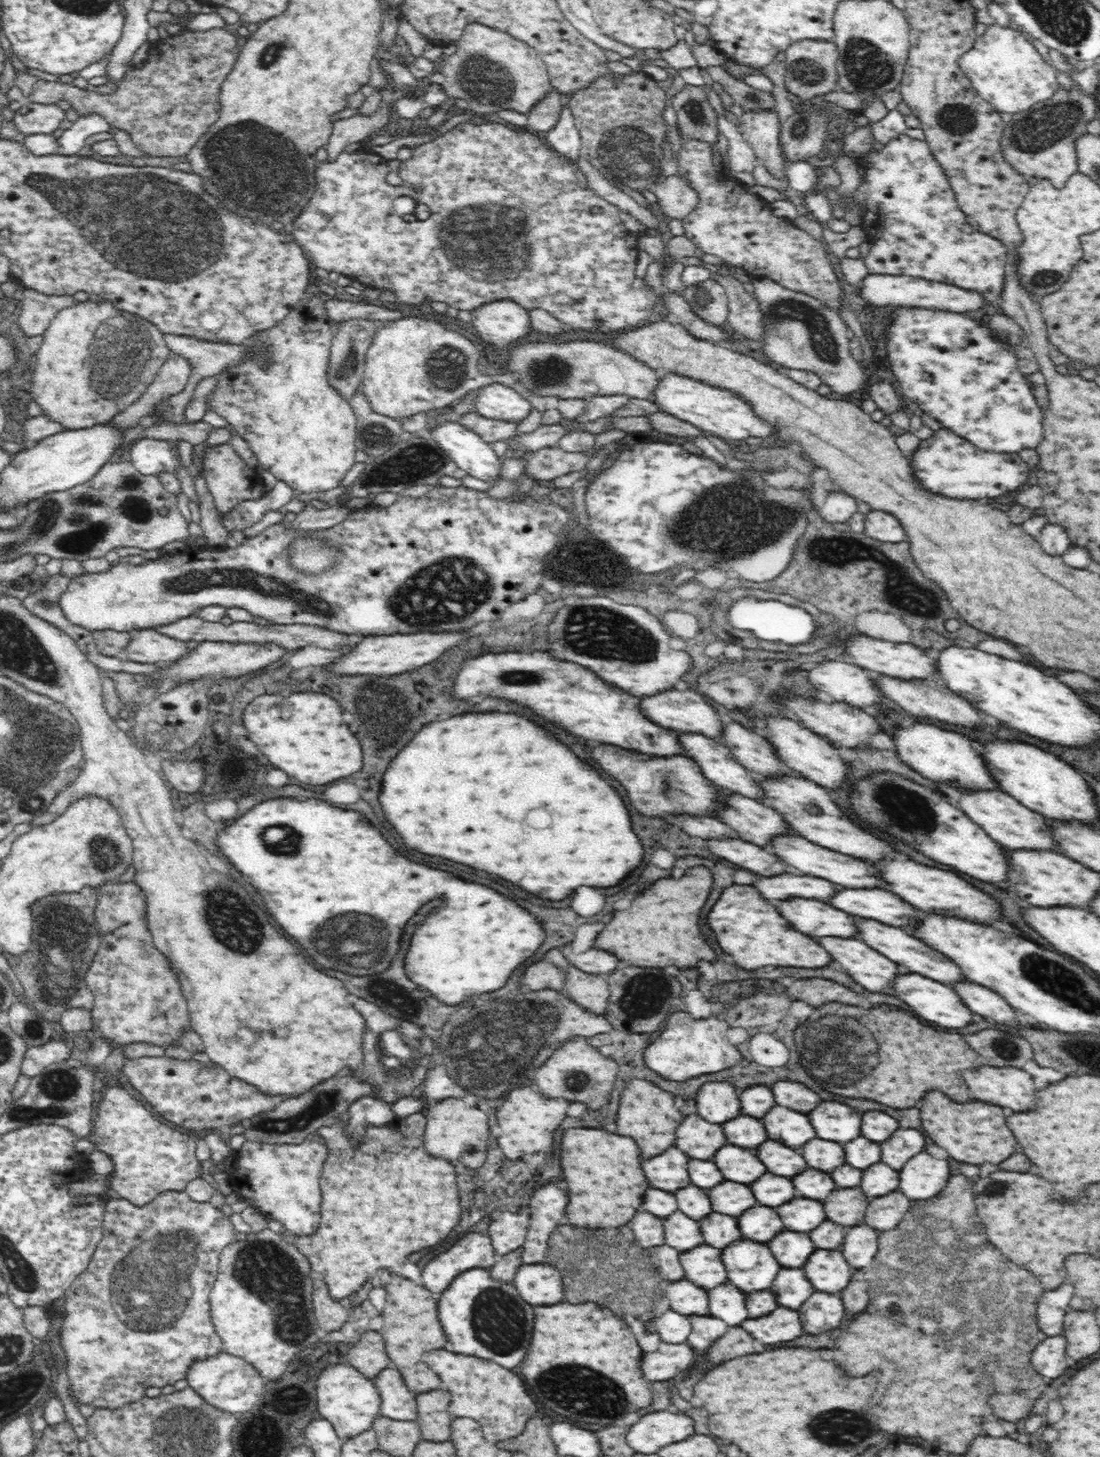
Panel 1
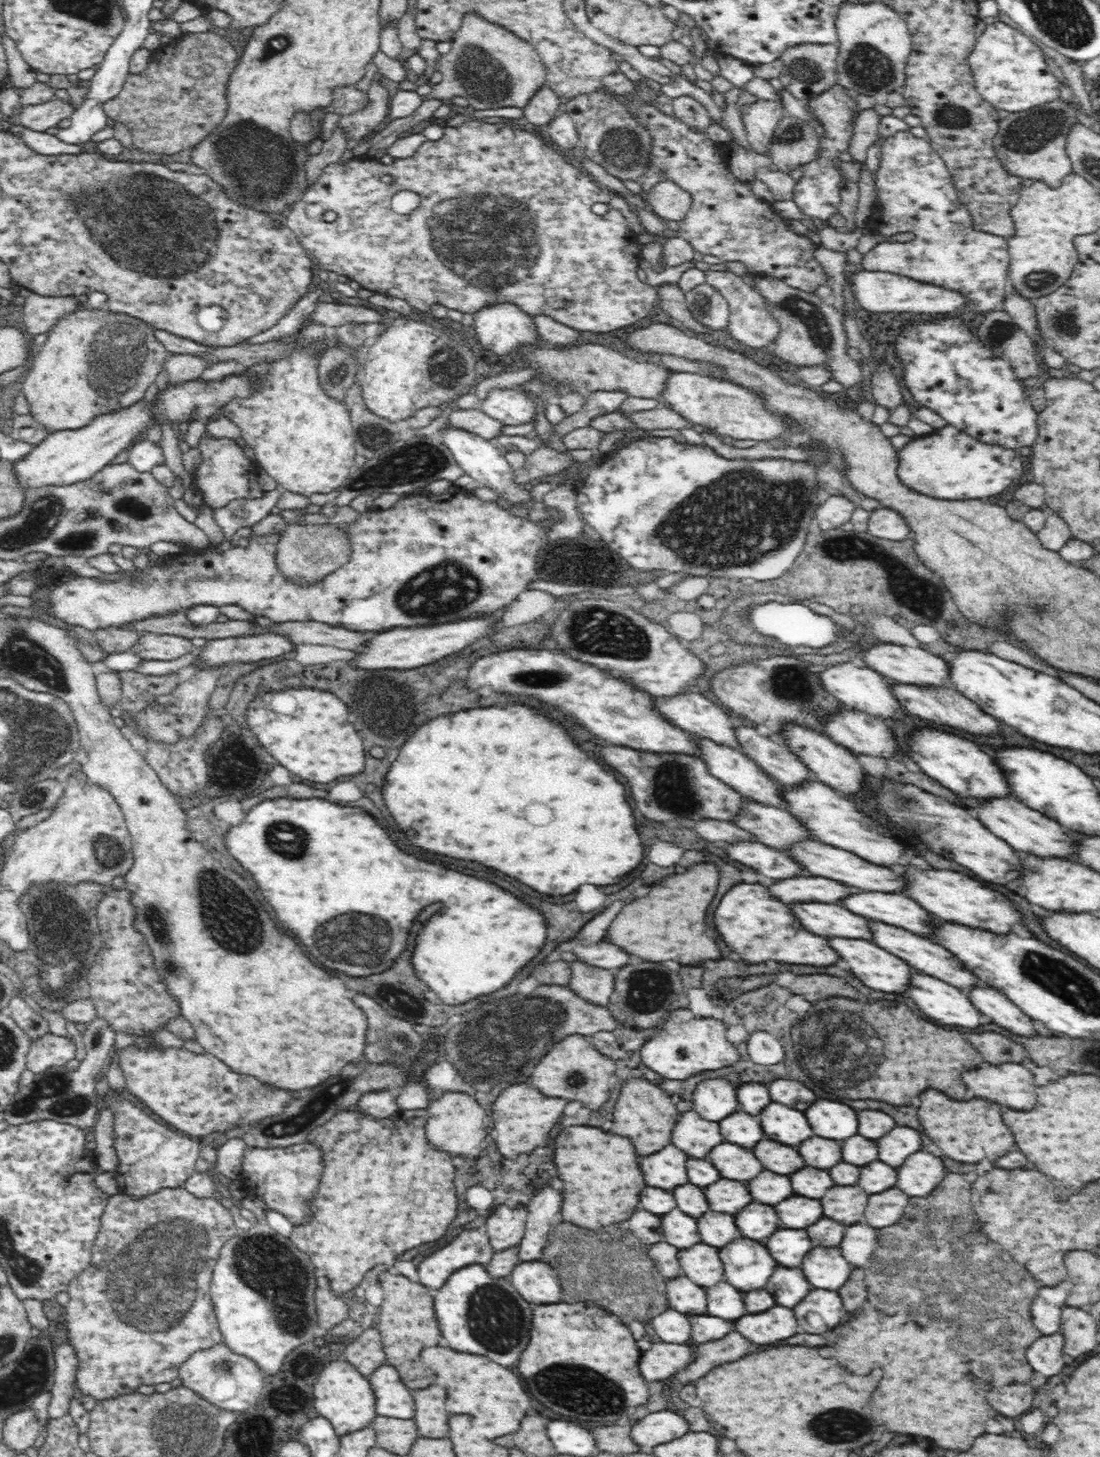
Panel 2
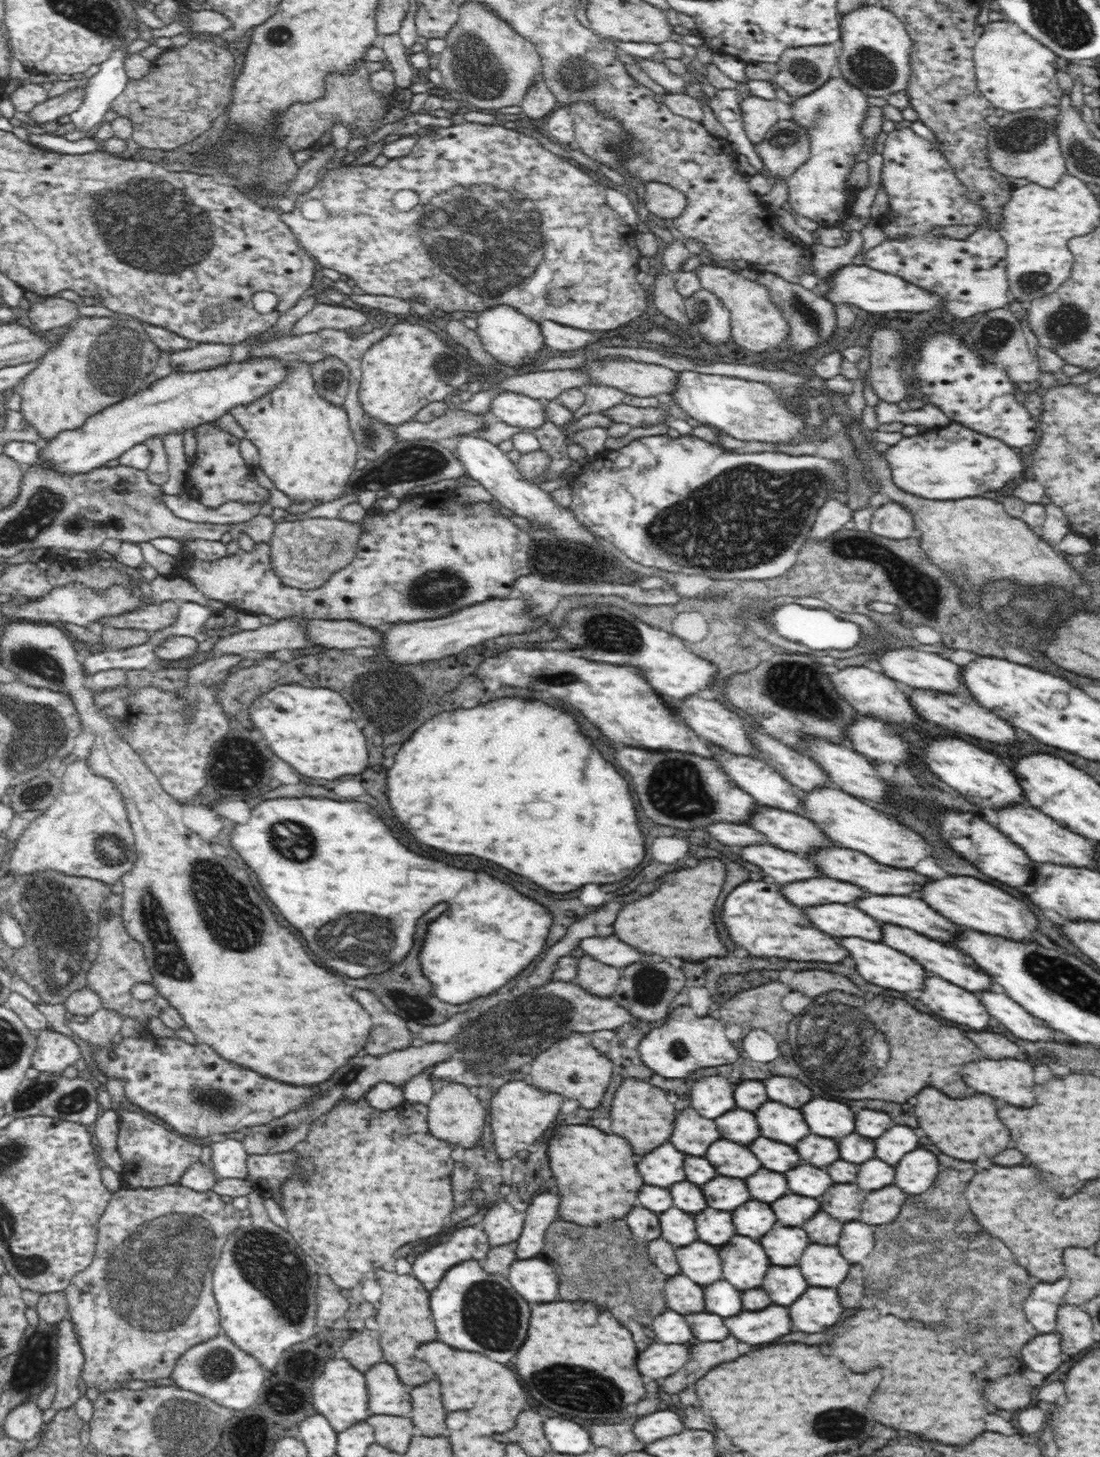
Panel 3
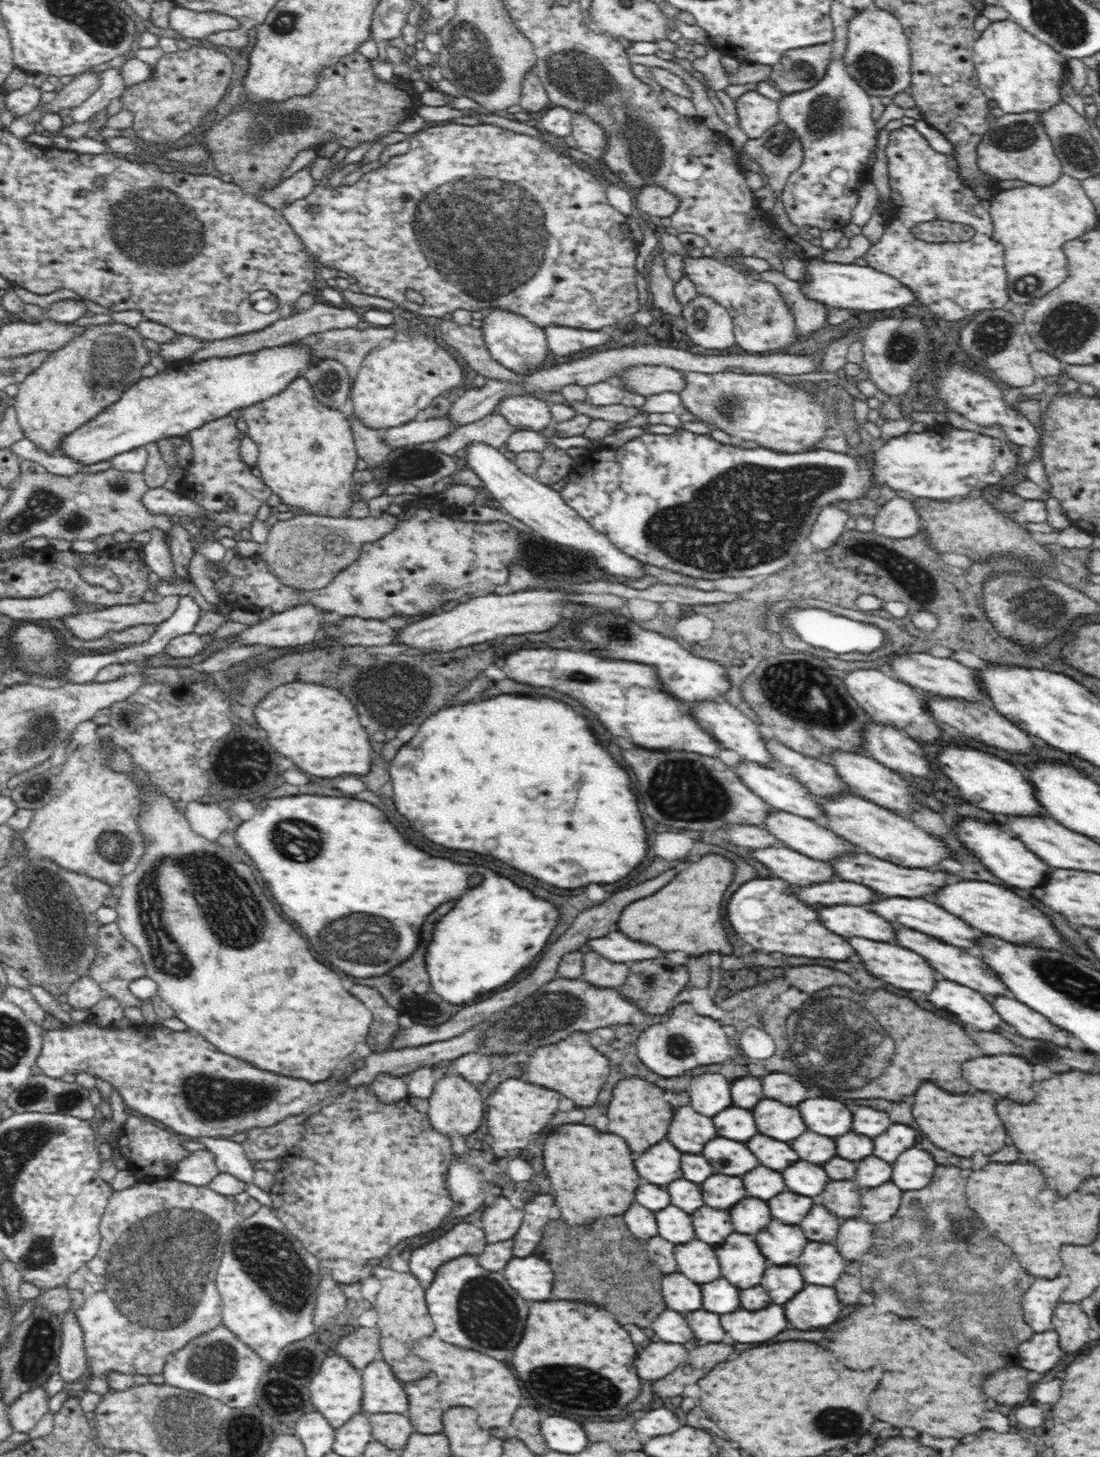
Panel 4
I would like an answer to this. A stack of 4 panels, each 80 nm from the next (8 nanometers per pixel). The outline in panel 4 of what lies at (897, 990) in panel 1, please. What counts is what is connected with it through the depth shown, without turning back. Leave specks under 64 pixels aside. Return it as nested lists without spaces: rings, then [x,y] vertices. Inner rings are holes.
[[[940,980],[936,982],[936,988],[930,992],[930,1002],[952,1014],[952,1018],[964,1022],[964,1024],[974,1024],[978,1030],[996,1030],[1002,1020],[994,1016],[994,1008],[990,1008],[990,1002],[960,984],[954,984],[950,980]]]

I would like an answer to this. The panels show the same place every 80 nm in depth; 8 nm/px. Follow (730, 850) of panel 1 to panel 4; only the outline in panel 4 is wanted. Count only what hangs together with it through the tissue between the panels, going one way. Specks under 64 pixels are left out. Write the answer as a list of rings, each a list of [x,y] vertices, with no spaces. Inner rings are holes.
[[[766,848],[754,850],[754,858],[766,864],[778,878],[790,884],[814,884],[814,880],[832,880],[830,868],[820,860],[808,858],[790,848]]]

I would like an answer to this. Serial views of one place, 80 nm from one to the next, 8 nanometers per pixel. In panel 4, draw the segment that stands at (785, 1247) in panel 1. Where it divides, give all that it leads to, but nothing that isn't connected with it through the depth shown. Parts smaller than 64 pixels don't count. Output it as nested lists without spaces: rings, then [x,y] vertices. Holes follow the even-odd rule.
[[[772,1220],[754,1240],[758,1240],[758,1248],[772,1264],[798,1264],[798,1256],[809,1242],[798,1226],[788,1226],[780,1220]]]

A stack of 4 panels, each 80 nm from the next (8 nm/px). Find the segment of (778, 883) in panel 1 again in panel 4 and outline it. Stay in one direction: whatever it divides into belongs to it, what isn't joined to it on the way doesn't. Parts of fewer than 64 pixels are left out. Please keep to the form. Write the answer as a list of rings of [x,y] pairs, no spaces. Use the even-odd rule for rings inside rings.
[[[826,882],[826,884],[814,884],[806,888],[796,888],[796,894],[802,902],[810,906],[826,906],[826,904],[866,904],[866,900],[874,900],[878,896],[876,892],[870,892],[870,888],[852,884],[852,882]]]

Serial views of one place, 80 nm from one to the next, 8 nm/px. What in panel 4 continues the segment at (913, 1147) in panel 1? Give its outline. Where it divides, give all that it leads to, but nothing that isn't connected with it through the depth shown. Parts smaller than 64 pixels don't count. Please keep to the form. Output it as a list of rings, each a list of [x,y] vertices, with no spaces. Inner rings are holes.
[[[892,1124],[882,1136],[874,1138],[874,1156],[894,1162],[902,1150],[912,1146],[912,1142],[916,1142],[916,1132],[910,1126]]]

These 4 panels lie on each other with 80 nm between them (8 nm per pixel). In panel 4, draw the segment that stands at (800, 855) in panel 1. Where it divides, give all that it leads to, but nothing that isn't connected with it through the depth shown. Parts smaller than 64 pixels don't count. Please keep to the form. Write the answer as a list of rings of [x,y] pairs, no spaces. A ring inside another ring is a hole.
[[[868,854],[844,856],[834,862],[834,870],[842,880],[864,884],[886,896],[926,896],[926,892],[934,892],[938,884],[942,886],[948,884],[946,872],[930,872],[924,868],[902,868],[896,864],[886,864],[884,860],[874,860],[874,856],[868,856]]]

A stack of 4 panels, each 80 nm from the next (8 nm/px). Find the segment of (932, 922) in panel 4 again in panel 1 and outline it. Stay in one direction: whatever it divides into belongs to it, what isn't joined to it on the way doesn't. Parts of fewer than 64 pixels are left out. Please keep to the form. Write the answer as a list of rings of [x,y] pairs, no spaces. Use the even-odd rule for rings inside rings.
[[[848,888],[838,892],[830,900],[830,904],[848,914],[872,918],[890,926],[914,926],[914,920],[918,920],[916,908],[910,908],[910,904],[898,900],[898,896],[878,888],[872,890]]]

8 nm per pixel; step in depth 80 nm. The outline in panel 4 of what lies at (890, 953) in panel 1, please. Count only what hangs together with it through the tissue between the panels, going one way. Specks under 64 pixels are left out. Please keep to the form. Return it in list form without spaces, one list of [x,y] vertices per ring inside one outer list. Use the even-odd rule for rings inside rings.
[[[898,926],[896,932],[898,932],[898,936],[896,936],[894,944],[910,948],[910,950],[918,952],[920,956],[924,956],[944,978],[948,978],[952,982],[958,982],[958,984],[964,984],[964,986],[968,986],[968,988],[972,988],[976,992],[982,992],[982,994],[1010,996],[1010,992],[1006,992],[1006,988],[1002,988],[1002,984],[998,984],[998,980],[994,980],[994,976],[990,976],[990,972],[986,972],[986,968],[982,968],[983,959],[978,954],[966,954],[960,948],[948,946],[944,942],[938,942],[938,940],[934,940],[930,936],[922,936],[920,932],[914,932],[914,930],[908,930],[908,928],[902,928],[902,926]]]

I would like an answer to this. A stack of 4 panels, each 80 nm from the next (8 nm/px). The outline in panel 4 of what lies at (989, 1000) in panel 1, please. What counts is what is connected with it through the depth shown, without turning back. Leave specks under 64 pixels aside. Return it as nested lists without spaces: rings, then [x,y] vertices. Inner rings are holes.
[[[996,996],[990,1002],[996,1008],[996,1012],[1002,1016],[1002,1020],[1006,1020],[1010,1026],[1014,1026],[1018,1030],[1018,1034],[1022,1034],[1024,1038],[1050,1040],[1058,1046],[1070,1048],[1068,1032],[1058,1032],[1058,1028],[1050,1028],[1050,1024],[1046,1024],[1046,1020],[1042,1020],[1042,1016],[1034,1016],[1034,1012],[1030,1012],[1030,1008],[1026,1008],[1024,1004],[1018,1004],[1018,1000]]]

